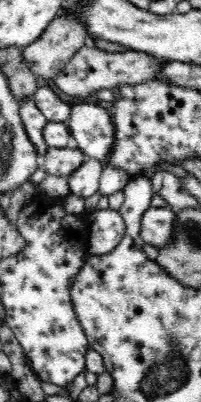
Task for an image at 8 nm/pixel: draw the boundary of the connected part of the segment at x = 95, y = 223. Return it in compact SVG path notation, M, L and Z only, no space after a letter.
M111 209L90 213L88 229L89 254L108 254L126 234L126 223L118 211Z

